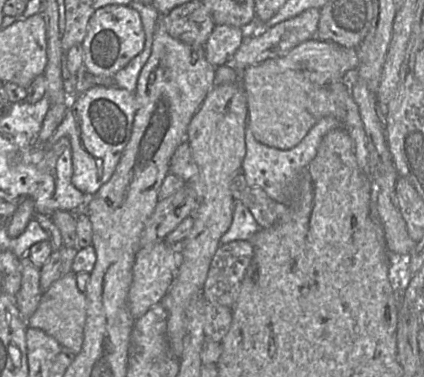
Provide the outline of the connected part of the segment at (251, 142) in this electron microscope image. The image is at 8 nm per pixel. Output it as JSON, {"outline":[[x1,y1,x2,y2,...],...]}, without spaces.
{"outline":[[334,117,322,118,295,147,278,149,259,143,247,125,245,129,246,154,242,164,246,183,251,187,260,188,270,198,283,205,289,204,303,170,316,157,323,137,329,131,343,126,344,124]]}

